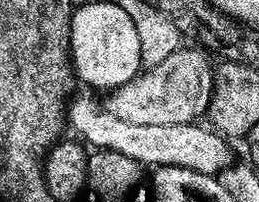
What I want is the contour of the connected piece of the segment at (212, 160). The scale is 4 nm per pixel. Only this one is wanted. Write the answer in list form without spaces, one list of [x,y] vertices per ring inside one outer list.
[[[77,98],[69,106],[69,126],[70,129],[71,126],[75,129],[74,137],[82,140],[88,147],[95,146],[91,148],[99,152],[105,150],[117,152],[121,156],[139,163],[143,168],[176,166],[198,174],[217,176],[222,173],[229,142],[214,129],[208,128],[206,125],[203,127],[203,124],[181,127],[131,124],[123,119],[118,119],[110,109],[103,107],[102,110],[91,98]]]

